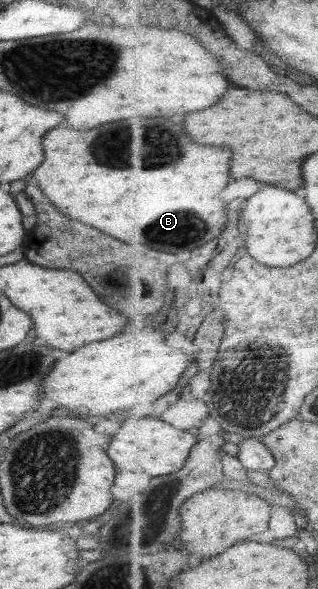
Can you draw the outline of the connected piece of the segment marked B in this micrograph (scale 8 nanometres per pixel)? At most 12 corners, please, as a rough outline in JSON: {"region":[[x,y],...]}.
{"region":[[166,118],[42,134],[64,216],[178,254],[228,224],[230,148]]}

